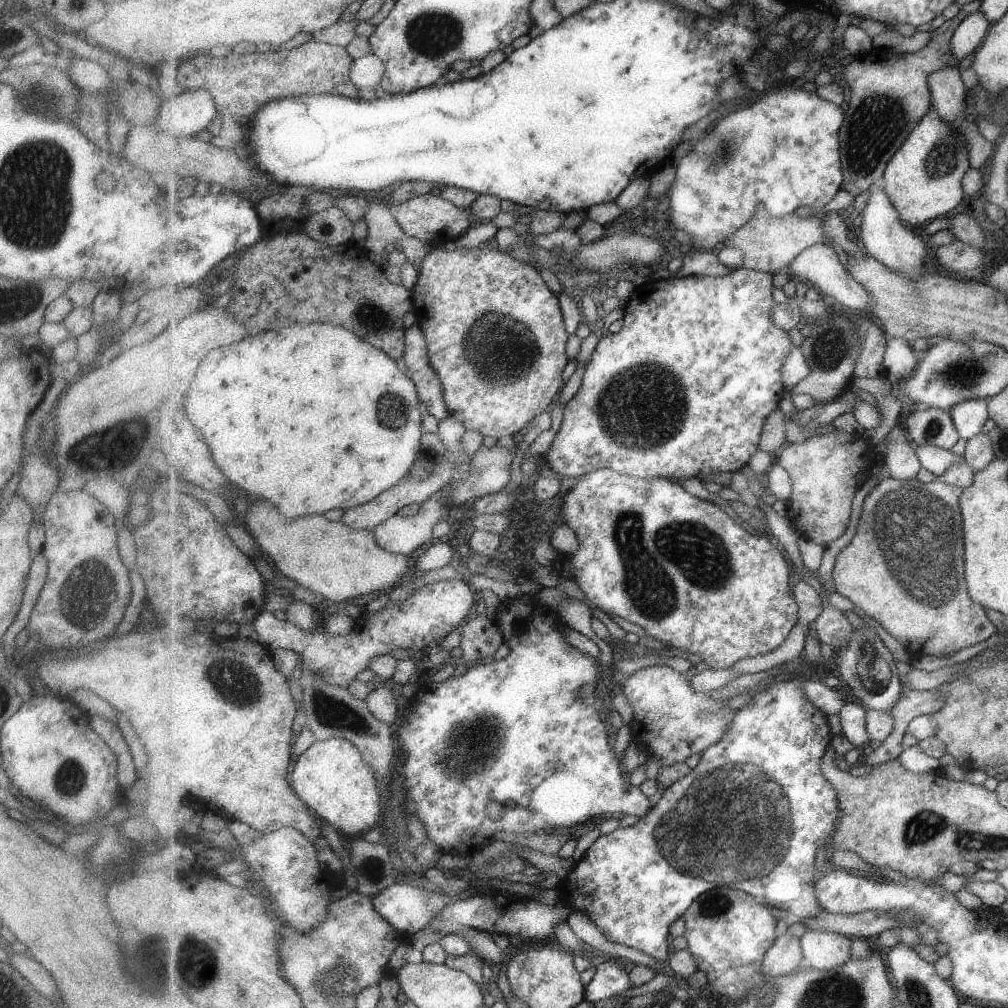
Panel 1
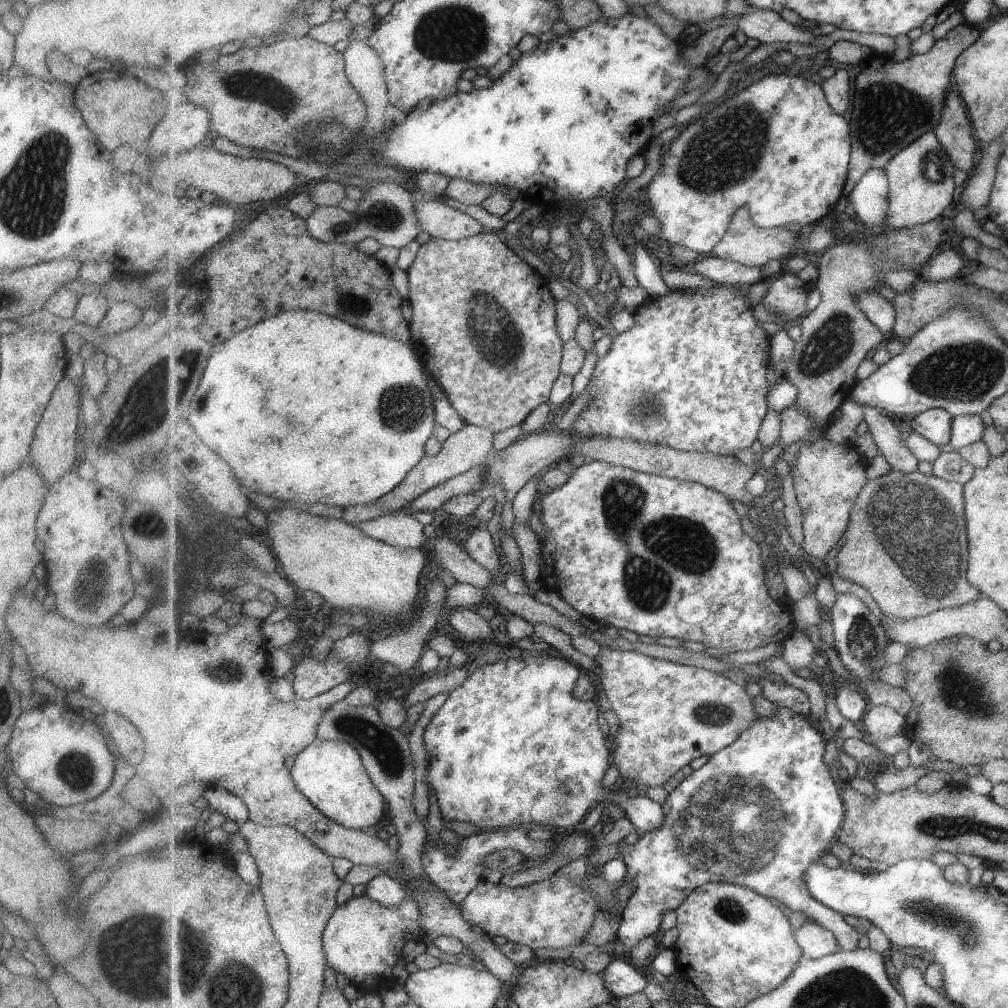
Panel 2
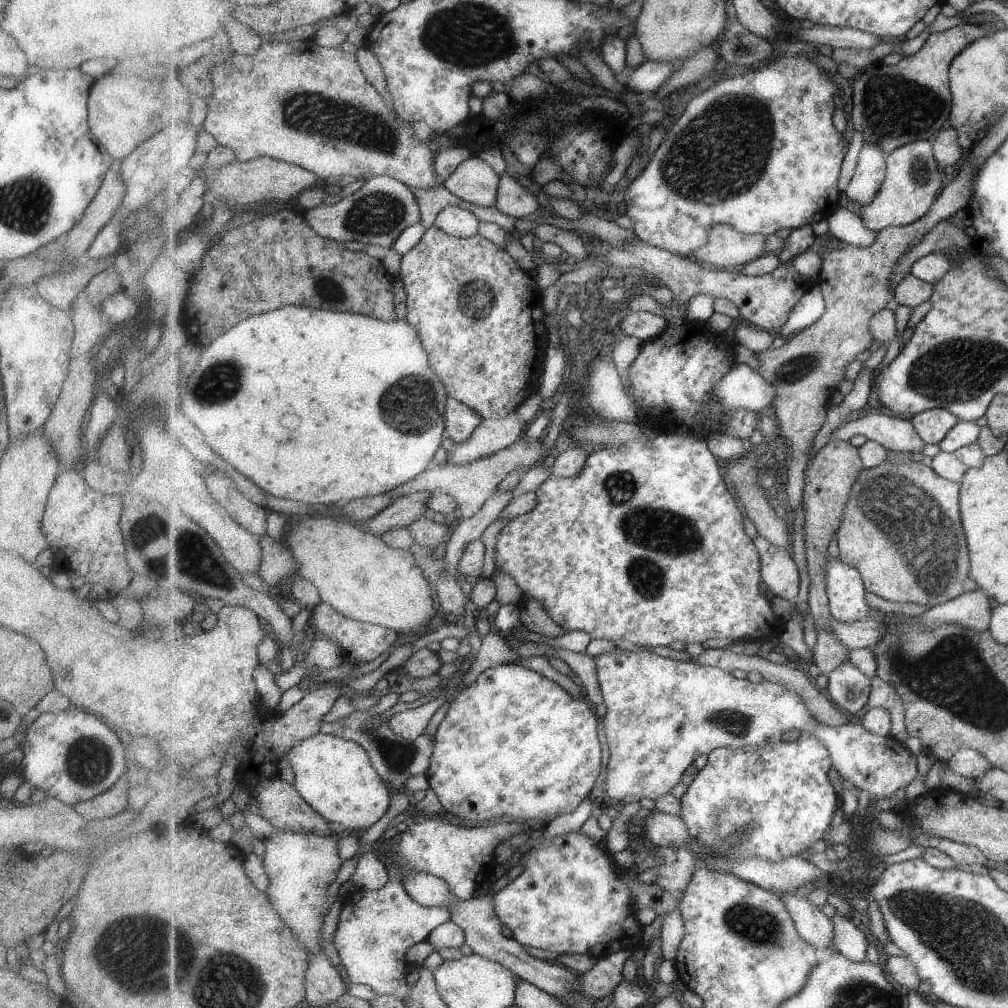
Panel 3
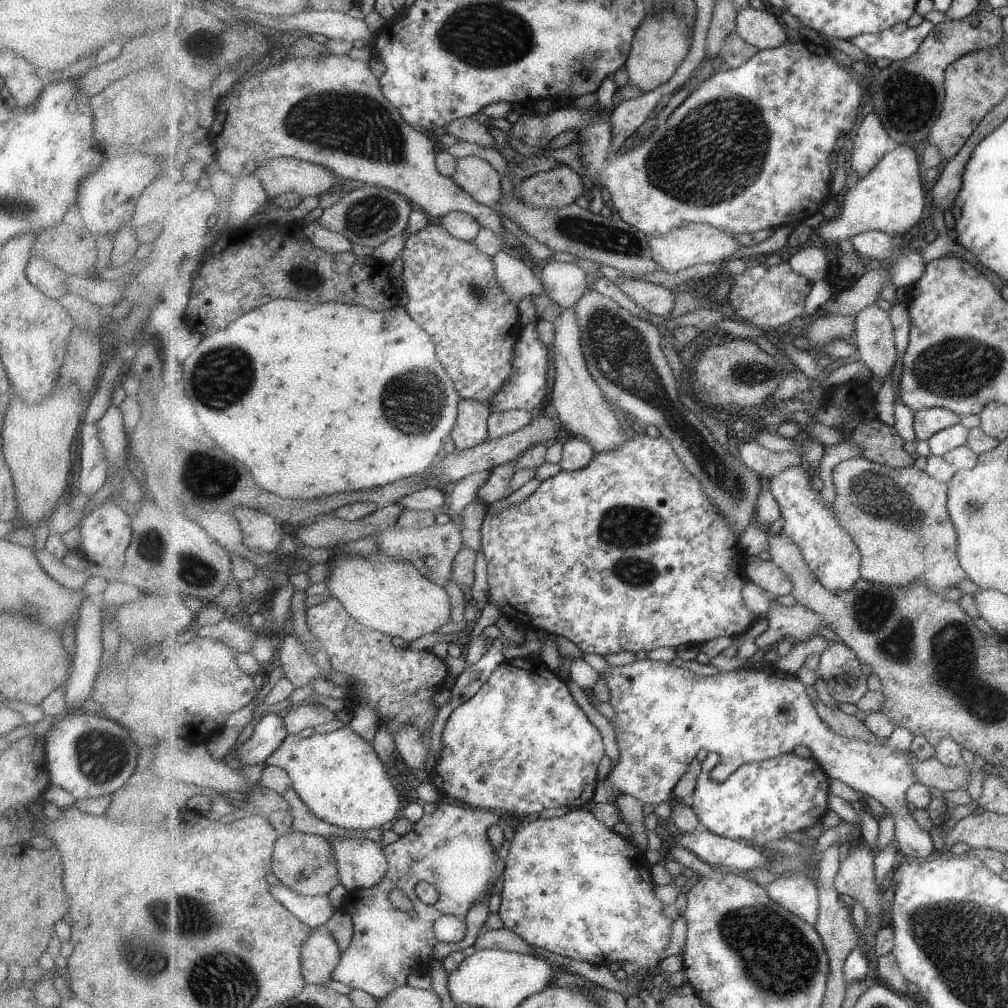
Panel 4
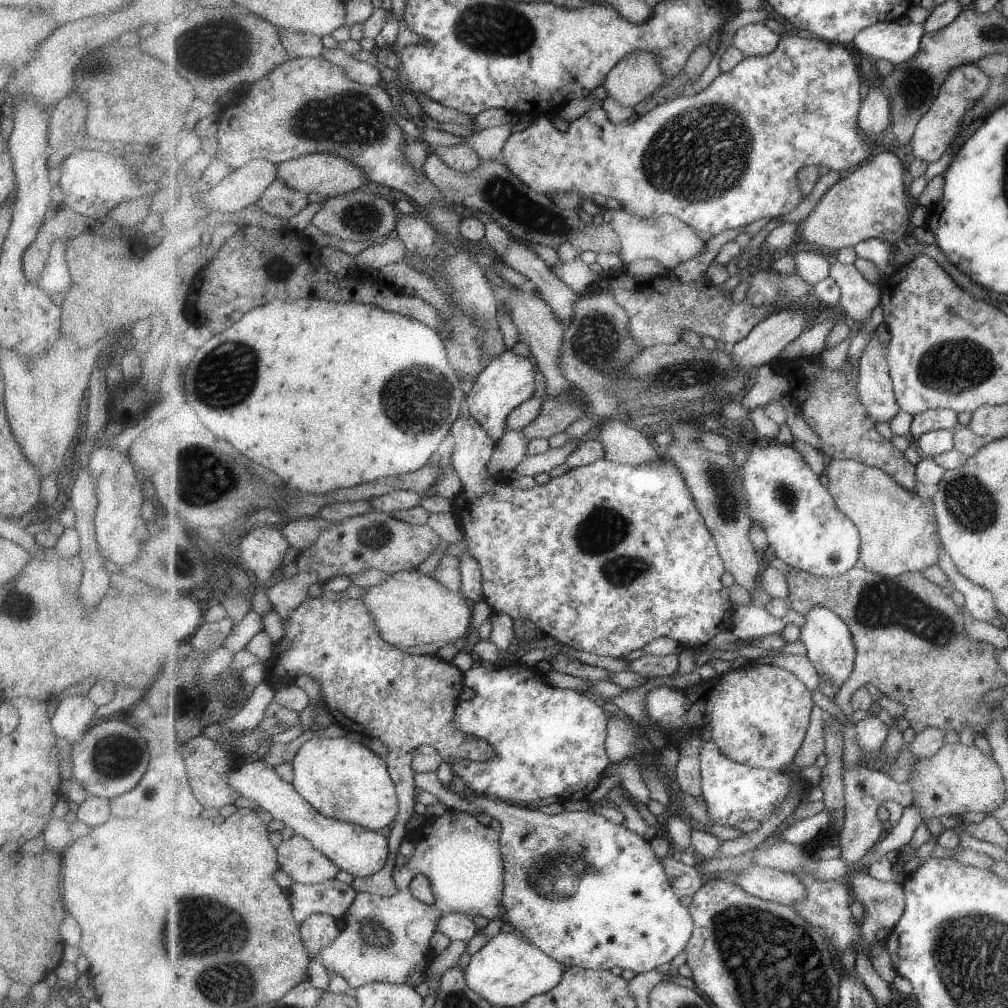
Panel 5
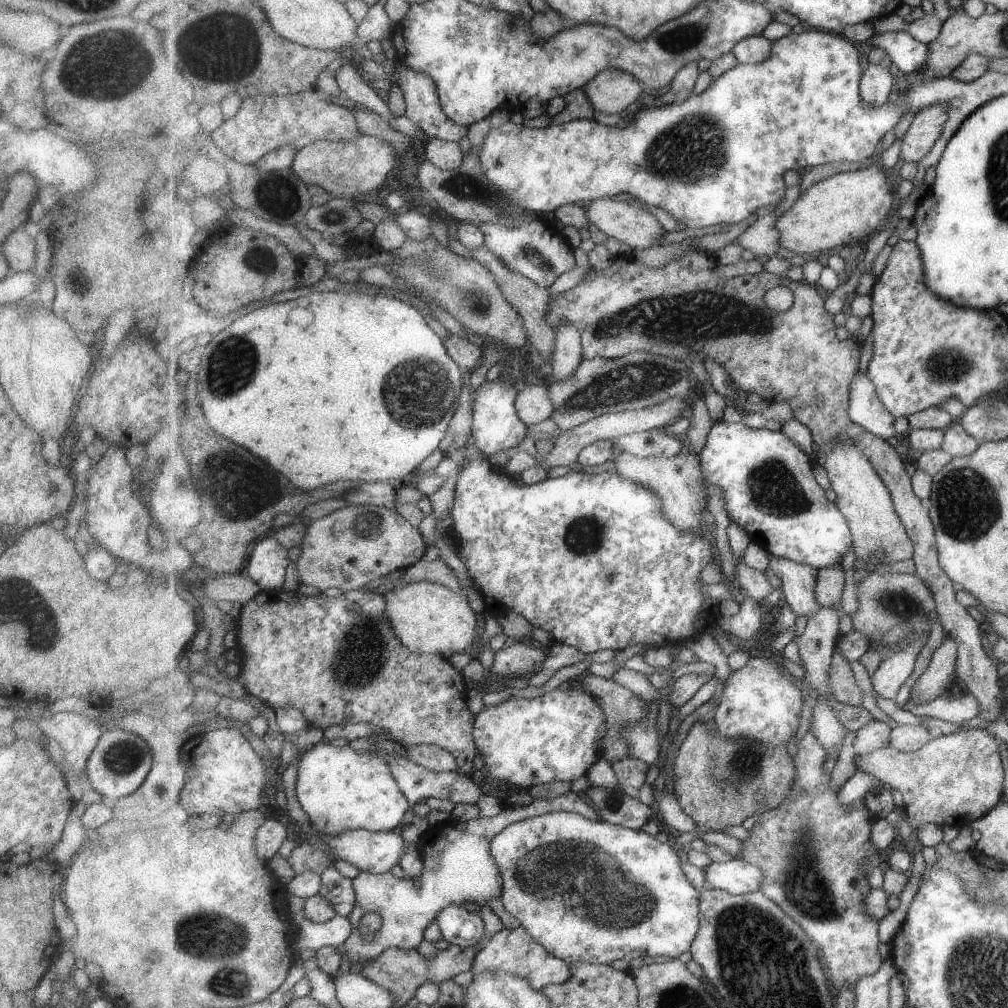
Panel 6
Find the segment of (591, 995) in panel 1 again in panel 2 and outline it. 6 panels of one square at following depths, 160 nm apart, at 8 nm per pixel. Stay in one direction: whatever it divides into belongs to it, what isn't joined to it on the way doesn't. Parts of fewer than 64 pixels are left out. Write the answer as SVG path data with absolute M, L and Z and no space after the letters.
M614 958L603 971L609 981L610 991L617 997L627 997L645 990L647 980L637 966Z

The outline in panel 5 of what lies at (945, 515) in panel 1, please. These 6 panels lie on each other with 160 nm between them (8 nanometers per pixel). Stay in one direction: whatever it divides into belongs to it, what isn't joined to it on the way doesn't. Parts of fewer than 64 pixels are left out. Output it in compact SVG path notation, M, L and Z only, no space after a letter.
M855 459L832 460L826 476L828 488L835 497L839 510L851 517L855 524L858 524L862 545L860 546L860 559L856 564L857 567L895 578L907 571L920 571L940 563L943 546L933 498L930 499L931 504L928 505L919 494L899 484L894 476L887 474L883 469L863 464Z

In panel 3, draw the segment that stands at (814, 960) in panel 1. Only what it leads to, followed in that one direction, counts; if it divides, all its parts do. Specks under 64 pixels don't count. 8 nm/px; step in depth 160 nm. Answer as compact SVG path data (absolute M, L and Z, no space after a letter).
M795 893L780 894L784 900L799 934L823 954L834 942L836 928L834 920L821 912L820 905L814 905L808 896L797 898Z

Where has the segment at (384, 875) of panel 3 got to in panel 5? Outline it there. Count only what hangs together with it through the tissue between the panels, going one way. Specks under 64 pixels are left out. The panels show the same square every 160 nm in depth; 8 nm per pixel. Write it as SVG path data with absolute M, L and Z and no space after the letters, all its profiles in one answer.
M255 761L243 763L230 772L230 784L247 800L268 811L274 819L284 822L297 835L308 838L329 860L332 860L340 870L353 877L371 876L385 868L389 856L389 842L383 834L351 823L344 823L319 812L308 800L297 792L294 784L286 783L277 774L275 768L267 763Z

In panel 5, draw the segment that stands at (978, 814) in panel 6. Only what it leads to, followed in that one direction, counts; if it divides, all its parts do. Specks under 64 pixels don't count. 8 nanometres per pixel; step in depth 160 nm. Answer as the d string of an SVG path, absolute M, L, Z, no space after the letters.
M961 741L955 744L947 743L943 745L943 748L940 748L938 753L931 758L920 758L914 769L914 777L909 782L914 786L916 794L913 805L917 805L922 810L924 824L931 818L941 818L943 814L962 816L965 812L971 811L984 812L989 815L991 811L1001 807L1006 798L1002 771L995 758L993 758L993 753L991 756L987 756L976 746L965 745Z

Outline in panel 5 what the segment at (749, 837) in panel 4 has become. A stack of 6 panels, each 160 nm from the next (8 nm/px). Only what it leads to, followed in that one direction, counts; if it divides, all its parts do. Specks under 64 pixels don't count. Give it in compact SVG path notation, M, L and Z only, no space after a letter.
M713 738L703 744L700 760L702 761L703 798L706 800L712 824L729 826L729 828L734 828L733 826L737 826L743 820L758 822L767 820L789 798L789 788L794 780L796 781L795 790L799 796L807 794L809 786L813 786L800 780L800 768L797 768L795 764L785 771L751 768L749 765L741 764L725 756Z

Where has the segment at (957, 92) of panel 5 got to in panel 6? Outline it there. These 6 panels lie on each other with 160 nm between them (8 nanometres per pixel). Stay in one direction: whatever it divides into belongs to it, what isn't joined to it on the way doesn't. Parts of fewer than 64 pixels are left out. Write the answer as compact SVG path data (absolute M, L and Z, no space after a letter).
M944 102L923 107L904 134L901 157L905 162L923 160L942 137L949 120L948 106Z

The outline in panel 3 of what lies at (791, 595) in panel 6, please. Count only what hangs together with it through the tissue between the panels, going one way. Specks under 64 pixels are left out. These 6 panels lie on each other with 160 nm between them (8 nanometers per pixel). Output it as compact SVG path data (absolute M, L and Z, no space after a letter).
M849 661L843 662L830 675L827 687L829 698L844 711L857 714L868 704L872 680Z

